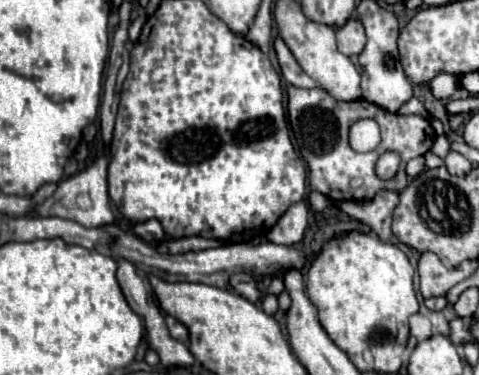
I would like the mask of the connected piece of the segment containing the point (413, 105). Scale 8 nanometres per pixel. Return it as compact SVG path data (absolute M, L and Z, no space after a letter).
M410 98L408 102L404 102L402 106L400 106L400 110L398 110L398 114L418 114L418 116L424 116L424 118L428 118L428 112L426 112L426 108L422 106L422 102L418 100L418 98Z

